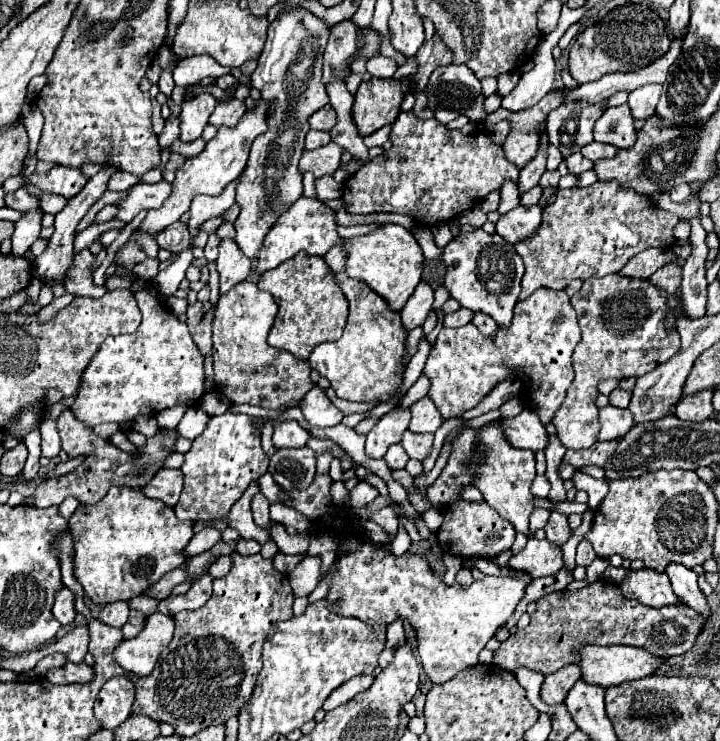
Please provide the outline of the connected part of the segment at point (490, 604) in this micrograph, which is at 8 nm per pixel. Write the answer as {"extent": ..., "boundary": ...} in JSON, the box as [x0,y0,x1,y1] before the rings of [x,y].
{"extent":[326,540,532,684],"boundary":[[[360,540],[356,550],[338,556],[336,574],[328,584],[326,598],[332,602],[330,608],[338,616],[386,626],[396,620],[408,622],[416,632],[426,674],[434,684],[444,684],[456,676],[456,672],[478,664],[480,650],[494,636],[498,626],[514,614],[530,582],[532,578],[526,576],[526,572],[514,572],[514,576],[506,578],[486,576],[474,580],[468,588],[458,582],[446,586],[424,556],[414,552],[394,556],[390,544]]]}

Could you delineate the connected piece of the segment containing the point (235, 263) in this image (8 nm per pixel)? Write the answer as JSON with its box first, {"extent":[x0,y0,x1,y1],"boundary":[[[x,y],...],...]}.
{"extent":[216,240,252,294],"boundary":[[[222,240],[216,268],[220,272],[220,294],[226,294],[232,286],[248,278],[252,264],[240,248],[236,248],[234,240]]]}

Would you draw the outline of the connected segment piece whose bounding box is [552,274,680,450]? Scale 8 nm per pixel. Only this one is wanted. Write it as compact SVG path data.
M610 274L604 278L588 278L582 288L570 298L572 308L578 314L582 340L574 350L572 362L576 378L572 380L564 402L556 410L552 424L566 448L582 450L590 448L598 440L598 408L594 404L598 396L598 382L606 378L630 378L652 372L656 364L662 364L680 348L678 332L664 332L664 292L648 284L648 280L624 278Z

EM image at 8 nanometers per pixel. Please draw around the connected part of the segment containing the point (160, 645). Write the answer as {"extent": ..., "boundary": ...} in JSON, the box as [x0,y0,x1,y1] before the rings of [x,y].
{"extent":[114,612,174,676],"boundary":[[[160,612],[148,616],[148,624],[144,632],[132,640],[124,640],[116,646],[114,658],[118,664],[138,676],[148,676],[156,666],[160,652],[170,644],[174,634],[172,616],[164,616]]]}

